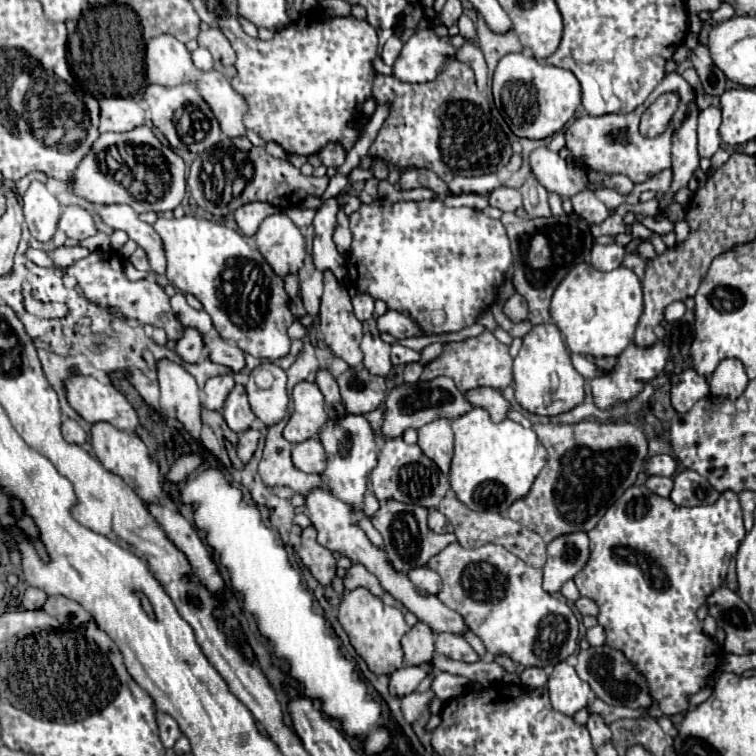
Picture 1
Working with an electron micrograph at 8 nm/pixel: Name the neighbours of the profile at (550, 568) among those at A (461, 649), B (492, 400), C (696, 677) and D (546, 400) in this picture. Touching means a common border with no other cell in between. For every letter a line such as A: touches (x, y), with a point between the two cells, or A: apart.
A: apart
B: apart
C: touches (588, 557)
D: apart

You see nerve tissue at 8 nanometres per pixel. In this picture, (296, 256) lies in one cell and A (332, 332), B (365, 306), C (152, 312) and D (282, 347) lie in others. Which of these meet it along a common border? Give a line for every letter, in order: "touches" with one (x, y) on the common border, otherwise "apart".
A: apart
B: apart
C: apart
D: touches (268, 262)

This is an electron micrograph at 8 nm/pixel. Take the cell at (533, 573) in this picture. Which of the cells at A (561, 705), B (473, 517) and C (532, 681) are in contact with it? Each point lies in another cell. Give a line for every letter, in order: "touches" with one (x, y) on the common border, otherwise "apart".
A: touches (558, 662)
B: touches (504, 548)
C: touches (536, 666)

